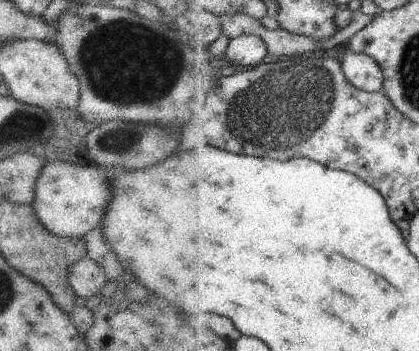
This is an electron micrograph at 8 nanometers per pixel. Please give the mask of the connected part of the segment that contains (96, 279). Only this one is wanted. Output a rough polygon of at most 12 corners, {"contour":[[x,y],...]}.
{"contour":[[87,254],[70,267],[74,295],[85,300],[108,282]]}

